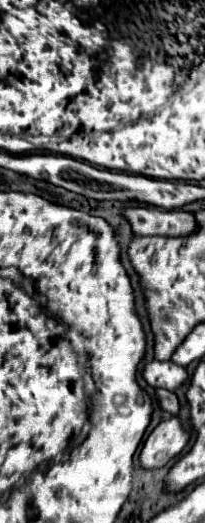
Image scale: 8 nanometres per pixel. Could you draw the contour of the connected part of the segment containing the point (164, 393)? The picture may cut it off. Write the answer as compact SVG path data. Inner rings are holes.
M157 389L157 397L159 397L159 405L163 411L171 413L171 415L177 415L181 411L181 403L177 399L177 395L173 391L167 391L167 389Z

